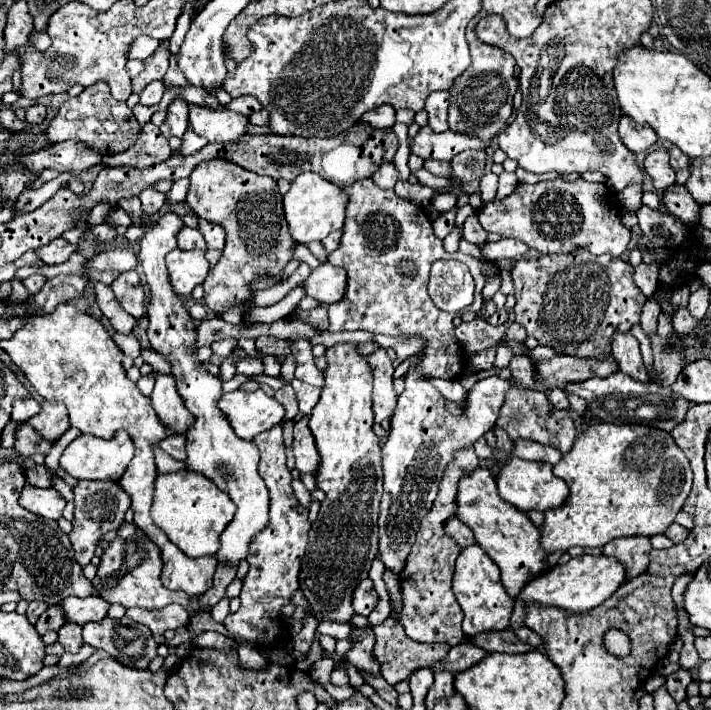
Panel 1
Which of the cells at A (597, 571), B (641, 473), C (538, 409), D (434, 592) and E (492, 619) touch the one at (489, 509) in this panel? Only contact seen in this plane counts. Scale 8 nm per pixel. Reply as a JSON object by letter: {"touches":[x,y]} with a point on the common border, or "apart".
{"A":{"touches":[531,580]},"B":{"touches":[540,543]},"C":"apart","D":{"touches":[459,485]},"E":{"touches":[498,569]}}

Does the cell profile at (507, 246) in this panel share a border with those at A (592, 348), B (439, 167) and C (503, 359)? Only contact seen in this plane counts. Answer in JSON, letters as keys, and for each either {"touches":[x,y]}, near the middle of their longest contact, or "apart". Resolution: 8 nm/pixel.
{"A":{"touches":[522,257]},"B":"apart","C":"apart"}

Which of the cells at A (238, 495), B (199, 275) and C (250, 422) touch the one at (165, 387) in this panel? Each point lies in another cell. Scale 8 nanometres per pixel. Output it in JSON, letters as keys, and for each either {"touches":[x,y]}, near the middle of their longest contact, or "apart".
{"A":{"touches":[183,402]},"B":"apart","C":"apart"}

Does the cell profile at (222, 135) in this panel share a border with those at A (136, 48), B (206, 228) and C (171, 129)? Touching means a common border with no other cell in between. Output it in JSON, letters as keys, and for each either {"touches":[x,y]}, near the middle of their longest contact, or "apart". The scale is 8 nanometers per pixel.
{"A":"apart","B":"apart","C":{"touches":[188,116]}}

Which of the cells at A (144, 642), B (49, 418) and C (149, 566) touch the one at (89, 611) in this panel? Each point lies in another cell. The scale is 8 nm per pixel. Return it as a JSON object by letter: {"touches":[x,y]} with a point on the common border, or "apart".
{"A":{"touches":[95,621]},"B":"apart","C":{"touches":[105,599]}}

